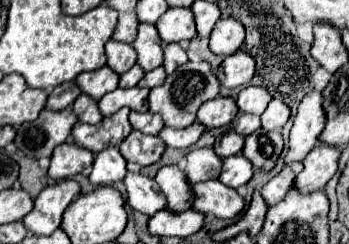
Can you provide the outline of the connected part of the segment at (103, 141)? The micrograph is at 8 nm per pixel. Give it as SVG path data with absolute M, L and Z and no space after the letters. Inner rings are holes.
M128 108L118 110L112 116L106 116L100 124L76 124L72 130L72 138L78 146L98 154L108 146L118 146L130 132L132 126L128 122Z

